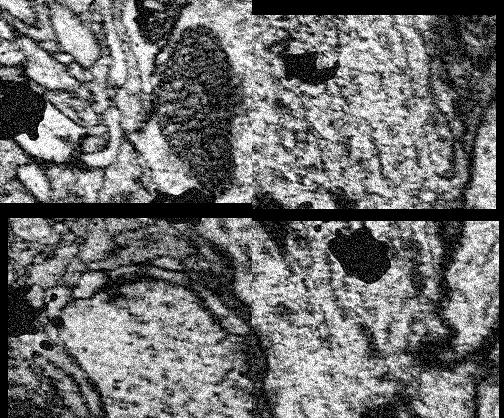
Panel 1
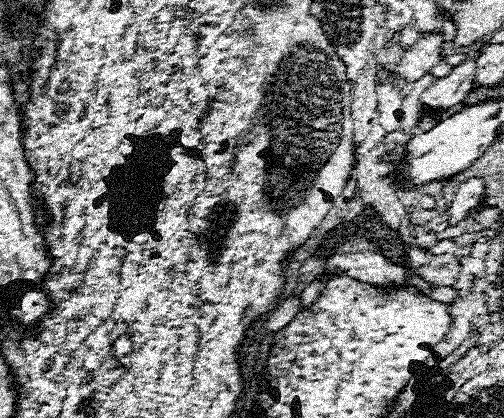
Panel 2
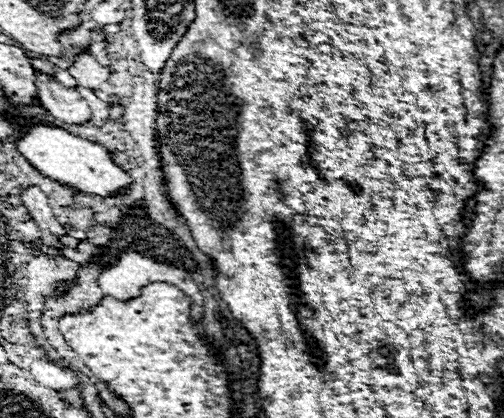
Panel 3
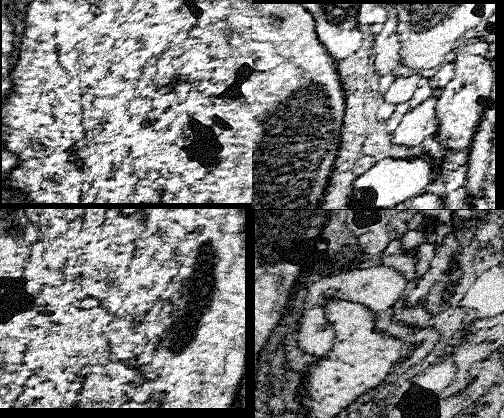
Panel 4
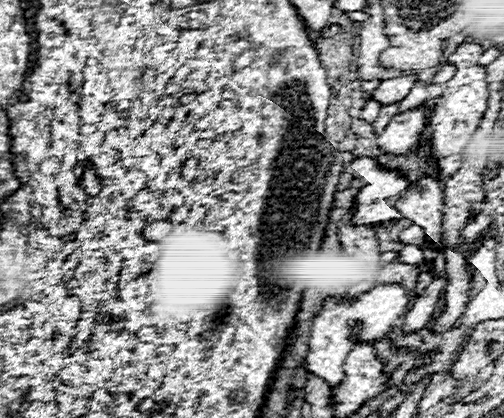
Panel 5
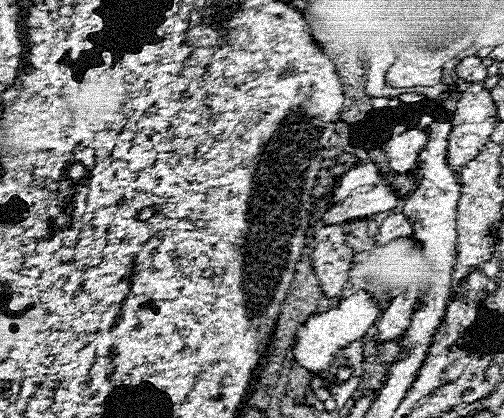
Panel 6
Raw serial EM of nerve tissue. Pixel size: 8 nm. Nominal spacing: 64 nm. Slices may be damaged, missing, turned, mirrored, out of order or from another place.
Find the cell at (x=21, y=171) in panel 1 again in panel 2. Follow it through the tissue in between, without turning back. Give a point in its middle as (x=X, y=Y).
(x=471, y=192)

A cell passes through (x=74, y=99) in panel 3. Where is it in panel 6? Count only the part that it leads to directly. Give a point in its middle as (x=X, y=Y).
(x=404, y=152)

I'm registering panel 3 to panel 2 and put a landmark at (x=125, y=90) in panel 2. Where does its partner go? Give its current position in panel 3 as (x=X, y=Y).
(x=378, y=90)

